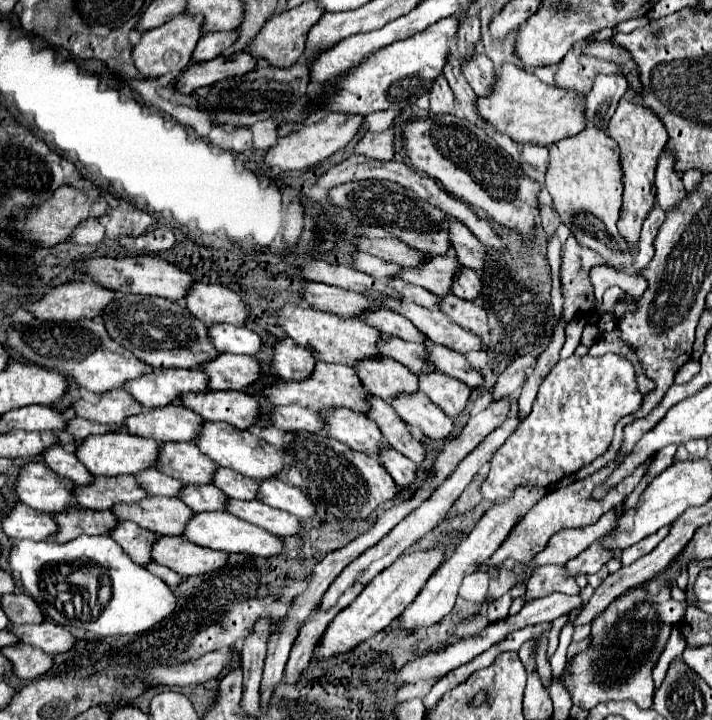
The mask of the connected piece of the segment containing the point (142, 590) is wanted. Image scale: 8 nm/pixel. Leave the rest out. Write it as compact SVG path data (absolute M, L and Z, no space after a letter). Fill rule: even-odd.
M99 535L99 537L77 537L69 543L55 543L55 541L29 541L29 539L21 539L15 543L15 547L11 549L9 555L9 567L11 571L19 573L25 591L39 603L39 607L43 609L45 617L49 621L57 621L61 625L81 625L83 629L89 629L95 635L127 635L127 633L143 633L147 629L151 629L155 623L159 623L161 619L165 619L169 613L173 613L175 605L177 605L177 597L175 593L153 573L149 573L145 567L137 565L131 561L131 557L125 555L125 551L121 549L121 545L117 545L117 541L113 541L109 535ZM59 563L95 563L99 567L103 567L105 571L109 571L111 577L111 599L107 601L107 605L103 607L103 611L99 613L99 617L95 621L85 621L79 623L77 619L67 619L57 607L55 607L55 599L57 595L51 595L51 587L47 581L47 571L53 565Z

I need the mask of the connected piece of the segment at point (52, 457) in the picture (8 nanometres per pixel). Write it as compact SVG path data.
M61 445L49 447L43 453L43 459L55 473L73 479L77 485L87 485L87 481L93 481L93 475L85 469L85 465L73 453L67 453Z

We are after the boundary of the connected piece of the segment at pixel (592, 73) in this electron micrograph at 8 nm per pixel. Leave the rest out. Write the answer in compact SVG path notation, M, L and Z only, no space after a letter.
M577 43L557 65L555 83L563 89L573 89L577 93L587 95L591 91L593 79L599 73L621 73L615 63L593 59L583 55L583 47Z

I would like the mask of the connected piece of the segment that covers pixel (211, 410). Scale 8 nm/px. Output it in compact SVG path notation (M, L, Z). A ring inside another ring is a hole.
M245 391L187 393L181 403L205 421L225 421L237 429L249 429L259 421L259 403Z

